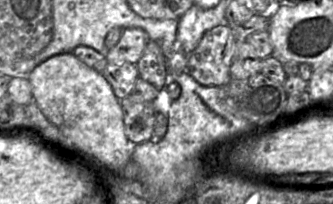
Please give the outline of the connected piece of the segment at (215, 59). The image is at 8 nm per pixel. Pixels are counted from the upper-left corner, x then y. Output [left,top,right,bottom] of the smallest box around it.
[186,24,235,85]

